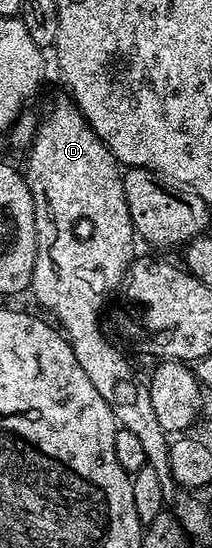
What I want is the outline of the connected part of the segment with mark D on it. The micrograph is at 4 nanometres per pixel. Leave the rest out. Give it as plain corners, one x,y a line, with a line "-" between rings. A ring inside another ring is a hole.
62,97
52,100
43,118
41,114
35,138
26,151
25,177
33,196
37,232
37,256
29,290
61,327
73,348
73,356
77,356
77,364
89,376
93,388
101,392
101,400
109,404
116,423
139,437
147,465
157,472
163,501
171,504
177,491
173,468
169,468
171,442
157,421
157,412
153,412
149,385
139,379
130,360
123,358
122,352
107,339
99,323
111,293
122,287
127,269
137,257
137,235
125,200
123,170
97,132
93,132
78,104
70,97
-
79,222
91,225
87,238
75,235

